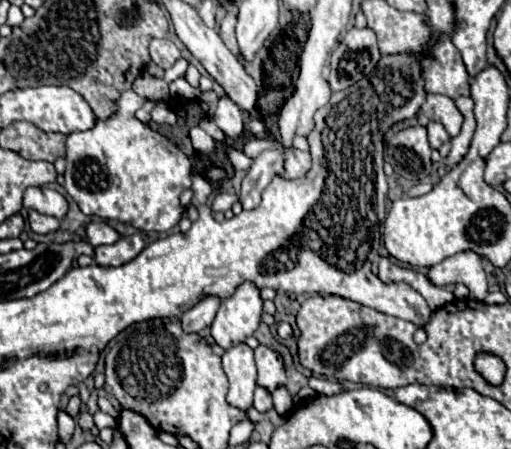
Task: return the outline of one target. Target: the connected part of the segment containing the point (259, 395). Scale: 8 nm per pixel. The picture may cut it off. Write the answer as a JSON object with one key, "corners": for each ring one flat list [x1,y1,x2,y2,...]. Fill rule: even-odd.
{"corners":[[256,387,256,391,254,391,254,407,260,413,270,411,272,409,272,395,268,391,264,391,262,387]]}

